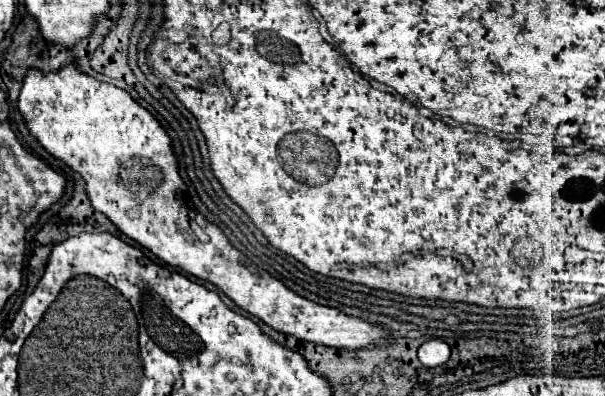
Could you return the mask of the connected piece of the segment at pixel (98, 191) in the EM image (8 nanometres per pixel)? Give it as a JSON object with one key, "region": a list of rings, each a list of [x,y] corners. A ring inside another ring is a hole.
{"region":[[[76,64],[66,66],[64,70],[58,70],[54,74],[42,74],[36,70],[30,70],[24,78],[24,86],[18,98],[18,108],[22,116],[26,118],[26,124],[36,136],[36,140],[56,158],[66,162],[74,172],[82,174],[86,180],[86,190],[90,196],[92,206],[106,214],[120,232],[124,232],[128,238],[136,240],[140,246],[148,248],[152,254],[156,254],[160,260],[164,260],[170,266],[178,266],[186,270],[188,274],[212,282],[218,290],[222,290],[236,306],[246,310],[248,314],[260,318],[264,324],[272,326],[278,332],[290,334],[298,340],[316,342],[324,346],[336,346],[346,350],[358,350],[366,346],[382,346],[386,342],[388,330],[376,324],[368,324],[362,318],[346,316],[338,312],[336,308],[314,304],[292,290],[288,290],[280,280],[272,278],[266,270],[254,268],[254,272],[246,266],[246,256],[238,252],[228,238],[222,234],[218,226],[212,222],[206,222],[202,218],[202,234],[206,234],[206,242],[198,238],[198,234],[190,226],[188,208],[182,198],[180,188],[186,188],[178,174],[178,162],[172,152],[172,144],[164,128],[158,124],[158,120],[150,114],[146,108],[136,104],[132,96],[112,84],[98,82],[84,72],[76,68]]]}

